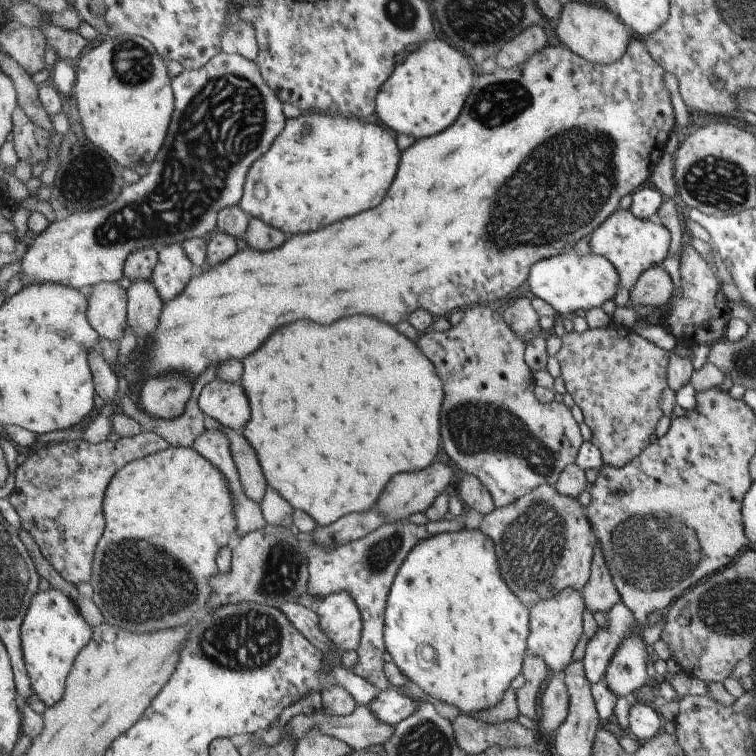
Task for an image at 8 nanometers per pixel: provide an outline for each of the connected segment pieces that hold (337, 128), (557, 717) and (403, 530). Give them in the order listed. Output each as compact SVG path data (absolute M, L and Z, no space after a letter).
M302 113L297 118L288 119L280 136L281 140L277 140L277 144L273 144L273 148L253 164L240 205L252 218L263 216L271 226L289 234L311 232L379 206L385 200L401 164L401 150L393 132L381 124L365 124L353 116Z
M553 675L542 695L542 714L538 730L547 733L555 732L568 719L570 696L564 675Z
M456 518L430 521L424 525L403 521L395 524L385 523L365 538L357 542L349 542L345 546L331 548L331 550L319 548L315 543L307 545L310 560L308 594L326 597L335 592L351 592L356 597L364 617L364 635L361 639L361 646L357 649L359 664L352 670L359 676L372 681L381 691L392 686L389 677L385 674L387 647L384 624L389 594L397 573L417 544L421 544L427 538L439 536L439 534L459 532L460 530L465 530L465 526Z

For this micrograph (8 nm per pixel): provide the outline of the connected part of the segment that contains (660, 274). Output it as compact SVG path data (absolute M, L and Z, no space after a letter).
M664 266L650 268L640 276L639 282L631 291L631 306L636 310L645 306L665 306L673 298L673 290L673 278Z

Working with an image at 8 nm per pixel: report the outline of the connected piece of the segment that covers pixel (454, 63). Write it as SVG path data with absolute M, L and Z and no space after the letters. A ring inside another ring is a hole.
M434 38L421 45L397 65L397 70L377 94L377 116L399 134L415 138L433 136L451 128L464 111L473 88L473 66L461 50Z

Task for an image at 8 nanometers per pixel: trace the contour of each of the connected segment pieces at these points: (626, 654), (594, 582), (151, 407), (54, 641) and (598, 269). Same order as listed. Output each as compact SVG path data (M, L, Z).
M631 634L625 636L623 644L617 648L615 656L607 666L604 680L618 697L625 696L631 699L633 692L648 684L650 675L647 674L647 645L641 634Z
M597 544L596 555L593 558L592 579L583 588L583 595L586 608L593 614L611 612L613 607L622 602L620 589L617 588L600 544Z
M185 375L148 378L140 392L141 410L155 418L173 420L185 412L193 391L194 381Z
M51 587L47 591L38 591L30 603L28 614L22 627L22 647L32 679L32 690L45 707L53 708L68 691L68 678L72 674L76 658L92 642L94 629L79 612L72 597L65 596Z
M574 251L541 260L529 272L528 286L534 296L546 300L557 315L572 317L577 310L583 312L593 308L602 308L604 302L614 301L621 292L621 276L612 261L604 256L594 255L579 256Z

